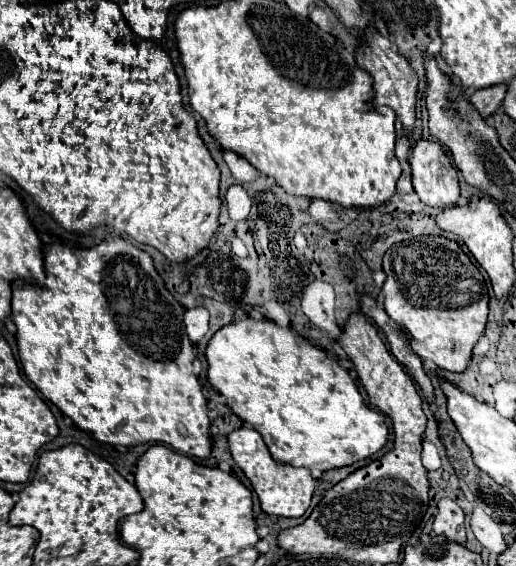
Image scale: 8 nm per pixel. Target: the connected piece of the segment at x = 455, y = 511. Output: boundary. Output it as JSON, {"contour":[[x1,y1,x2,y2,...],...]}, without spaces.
{"contour":[[442,498,438,502,438,512,434,516,434,532,446,534,450,540,456,540,456,542,462,542,462,544,466,542,464,512,454,500]]}

